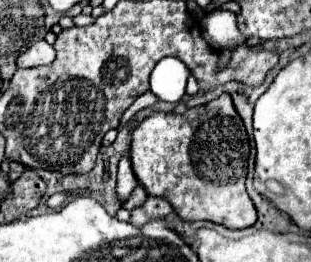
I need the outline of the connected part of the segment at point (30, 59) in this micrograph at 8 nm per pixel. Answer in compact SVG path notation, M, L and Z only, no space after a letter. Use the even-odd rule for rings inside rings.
M38 40L34 42L26 52L22 52L18 56L18 66L20 68L32 68L32 66L42 66L42 64L50 64L56 58L56 50L52 44L48 44L46 40Z

